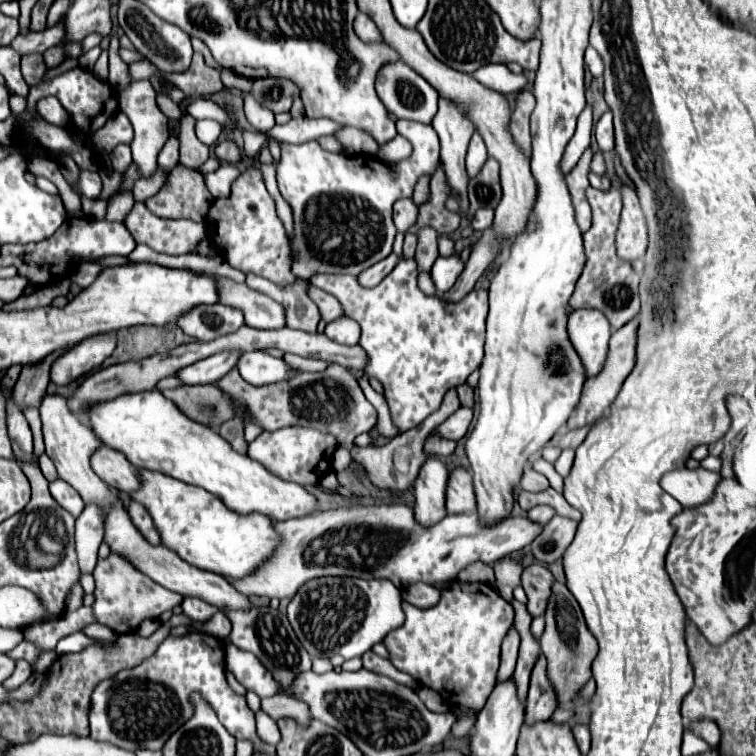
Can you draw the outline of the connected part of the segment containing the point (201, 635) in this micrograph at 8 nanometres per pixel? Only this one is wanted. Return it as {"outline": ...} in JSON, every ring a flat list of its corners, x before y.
{"outline":[[187,632,183,636,167,636,153,656,145,658,139,666,121,670,113,678,97,684,91,696,91,738,115,744,125,750,161,750,167,738,187,722,195,708,191,694,201,694,215,710,219,722,235,738,251,738,255,750,275,754,275,748,263,744,255,734,255,714,245,702,245,696,235,694,225,680,225,646,219,638,205,632]]}

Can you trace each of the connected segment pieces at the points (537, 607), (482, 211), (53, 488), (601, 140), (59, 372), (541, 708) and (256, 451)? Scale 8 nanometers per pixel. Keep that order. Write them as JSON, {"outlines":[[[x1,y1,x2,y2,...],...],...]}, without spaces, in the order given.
{"outlines":[[[541,564,527,566,523,570,523,580,521,580,525,594,527,594,527,610,531,616,543,616,547,610,547,600,551,596,551,588,555,584,555,576]],[[479,208,471,220,473,230,485,230,493,224,493,210,491,208]],[[57,478,55,482,49,484,49,492,51,492,51,496,57,500,57,504,63,506,65,510,69,510,73,516,79,516,79,514,81,514,83,500,81,500,79,492,77,492,71,484,67,484,65,480]],[[605,112,595,126,597,144,601,150,613,150,613,114]],[[97,334,79,342,51,364,51,382,69,384,97,368,117,346,115,334]],[[541,654,531,672,529,694,525,700,525,726,545,722,553,712,555,712,555,698,551,698,551,684,547,682,545,658]],[[287,426,275,432,263,430,253,442,249,442,247,456,263,462,269,470,275,470,275,474,287,480,299,482,303,486,315,486,323,478,323,474,329,472,335,448,337,438,327,432,315,430,311,426]]]}

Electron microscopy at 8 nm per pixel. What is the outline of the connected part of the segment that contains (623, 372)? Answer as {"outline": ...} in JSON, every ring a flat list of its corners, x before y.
{"outline":[[631,320,627,322,623,328,619,328,613,336,611,336,611,346,609,346,609,358,607,358,607,364,603,368,603,372,593,378,593,380,587,380,585,382,585,388,583,388,583,394,581,394,581,402,577,406,577,414,573,414,567,422,567,428,577,428,577,426,583,426,583,424,591,424,599,418,603,418,611,406,611,402,615,400,623,380,629,376,629,372,633,370,635,366,635,358,637,358,637,328,639,328,639,320]]}

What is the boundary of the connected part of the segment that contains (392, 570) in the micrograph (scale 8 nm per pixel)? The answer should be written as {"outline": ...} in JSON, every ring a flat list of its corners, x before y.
{"outline":[[381,504,381,506,341,506,333,510,319,512,311,518,301,520,287,520,275,524,275,530,283,538,283,546,275,552,275,558,263,566,259,574,253,574,251,578,243,578,243,582,233,582,237,590,243,590,245,594,255,596,267,596,267,598,293,598,293,594,309,580,319,576,353,576,363,580,391,580,401,592,405,592,415,582,425,584,439,584,455,580,459,570,463,570,471,562,499,562,505,556,509,556,515,550,521,550,529,542,535,540,541,526,527,520,527,518,503,518,495,524,485,524,477,512,459,514,459,516,445,516,441,522,433,526,423,526,415,520,415,512,409,506,403,504]]}

